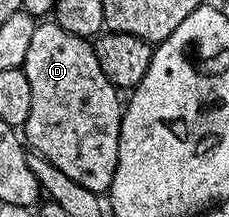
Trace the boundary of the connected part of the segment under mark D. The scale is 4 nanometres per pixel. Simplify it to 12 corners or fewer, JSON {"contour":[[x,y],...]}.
{"contour":[[38,21],[28,145],[104,195],[123,102],[92,45]]}

